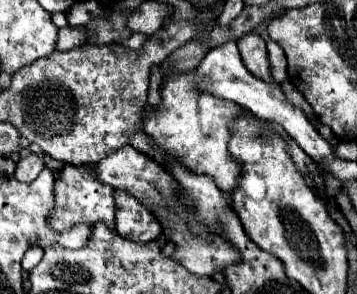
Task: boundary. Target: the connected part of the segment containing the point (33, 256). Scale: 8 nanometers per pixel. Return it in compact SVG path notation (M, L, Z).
M38 246L30 247L24 254L21 265L25 271L32 270L42 259L44 251Z

